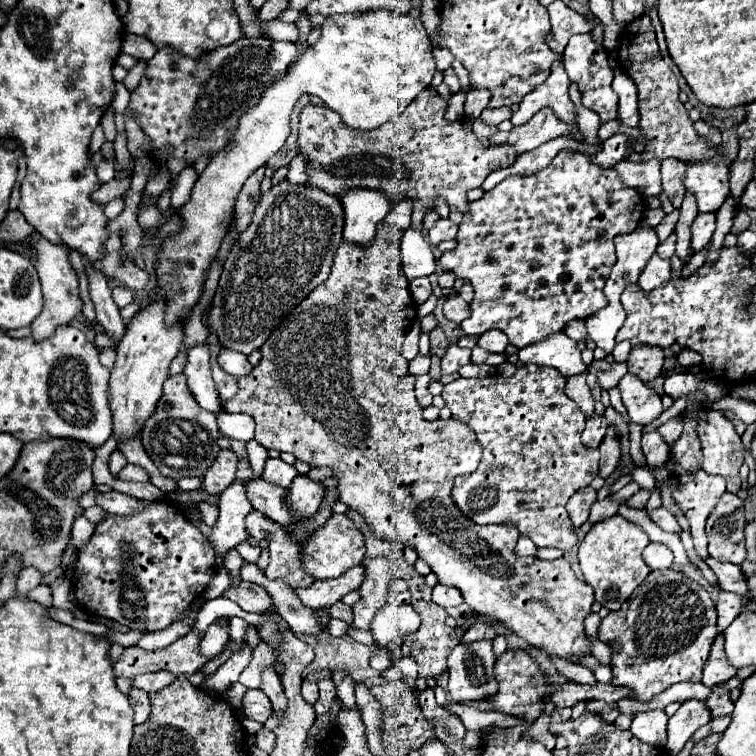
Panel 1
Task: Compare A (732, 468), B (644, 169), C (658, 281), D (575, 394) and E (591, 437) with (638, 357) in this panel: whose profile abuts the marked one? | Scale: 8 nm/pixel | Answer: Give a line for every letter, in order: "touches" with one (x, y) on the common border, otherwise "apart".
A: apart
B: apart
C: apart
D: apart
E: apart

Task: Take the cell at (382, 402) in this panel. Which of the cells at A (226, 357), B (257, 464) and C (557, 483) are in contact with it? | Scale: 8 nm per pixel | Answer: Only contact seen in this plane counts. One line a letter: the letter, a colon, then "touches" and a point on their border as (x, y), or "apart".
A: touches (247, 374)
B: touches (261, 444)
C: touches (471, 472)

